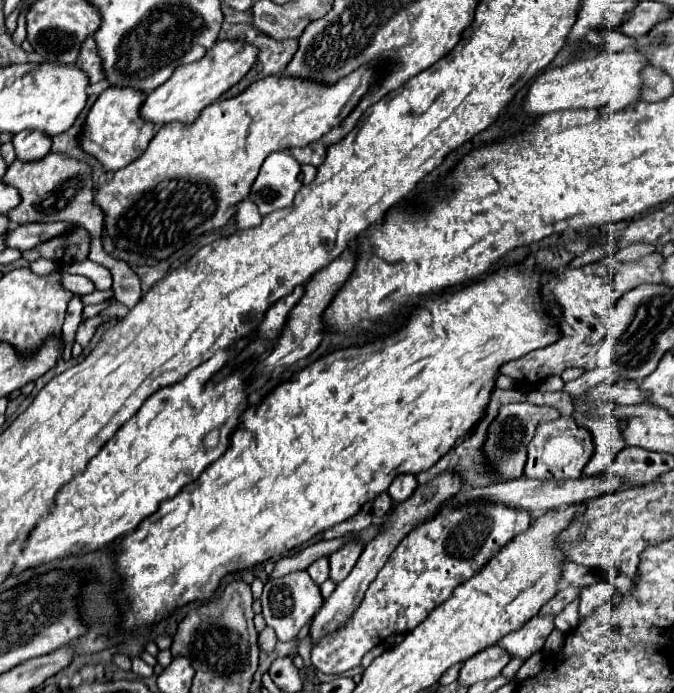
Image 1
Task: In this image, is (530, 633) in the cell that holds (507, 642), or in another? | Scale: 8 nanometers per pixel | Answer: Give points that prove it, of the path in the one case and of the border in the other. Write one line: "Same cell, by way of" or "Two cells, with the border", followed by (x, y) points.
Same cell, by way of (524, 645)

